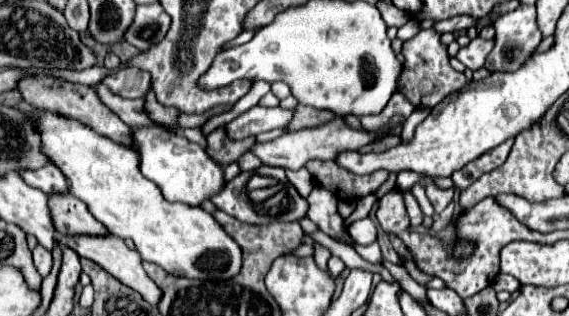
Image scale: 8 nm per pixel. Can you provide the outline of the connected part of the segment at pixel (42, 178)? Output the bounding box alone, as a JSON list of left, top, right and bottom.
[21,163,69,195]

